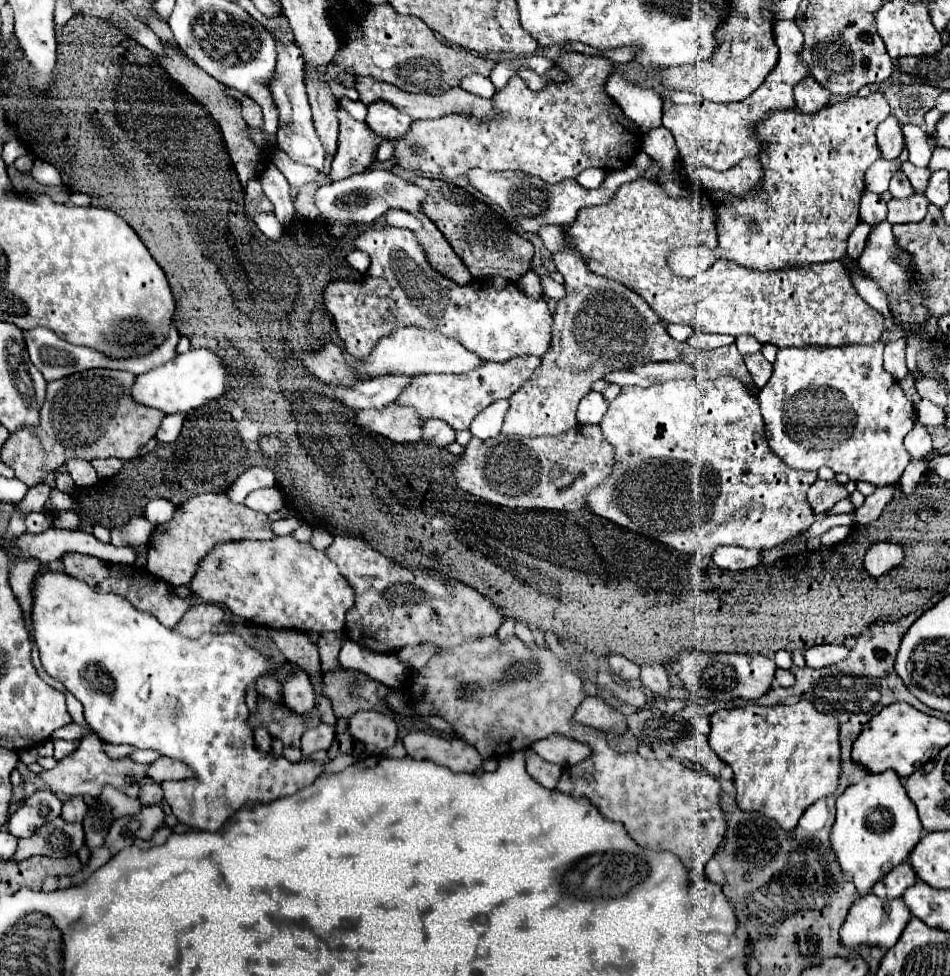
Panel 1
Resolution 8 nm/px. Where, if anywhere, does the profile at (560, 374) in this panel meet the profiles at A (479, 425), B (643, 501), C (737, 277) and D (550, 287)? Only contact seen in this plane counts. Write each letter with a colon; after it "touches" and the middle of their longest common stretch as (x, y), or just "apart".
A: touches (504, 416)
B: touches (742, 383)
C: touches (614, 280)
D: touches (565, 293)

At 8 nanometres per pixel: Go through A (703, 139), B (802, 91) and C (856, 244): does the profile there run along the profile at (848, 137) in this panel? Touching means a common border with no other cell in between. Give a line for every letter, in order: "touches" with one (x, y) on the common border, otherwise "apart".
A: touches (762, 120)
B: touches (814, 112)
C: touches (849, 236)

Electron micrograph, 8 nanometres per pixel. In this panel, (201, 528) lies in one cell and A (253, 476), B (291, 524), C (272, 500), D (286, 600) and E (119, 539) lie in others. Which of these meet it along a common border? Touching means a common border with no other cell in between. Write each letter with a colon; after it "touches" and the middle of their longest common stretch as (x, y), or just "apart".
A: touches (231, 499)
B: touches (272, 530)
C: touches (254, 509)
D: touches (224, 542)
E: touches (151, 535)

